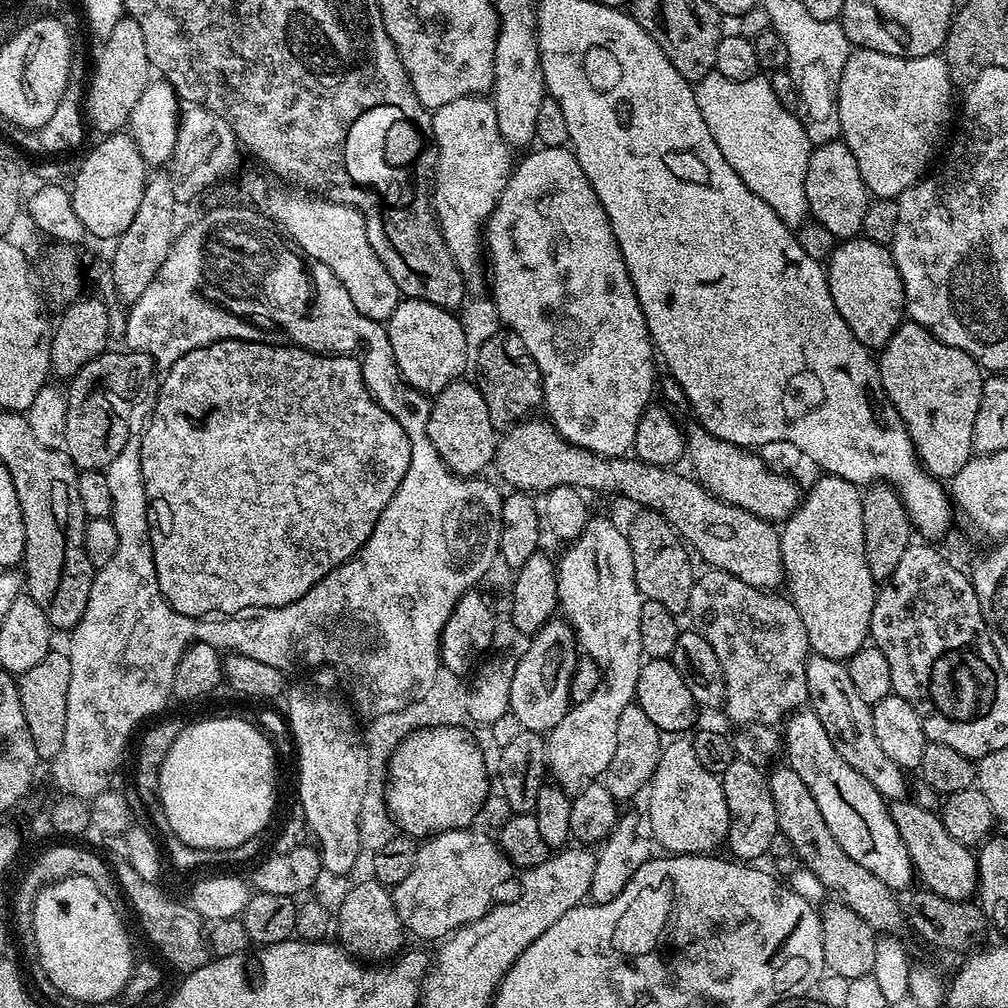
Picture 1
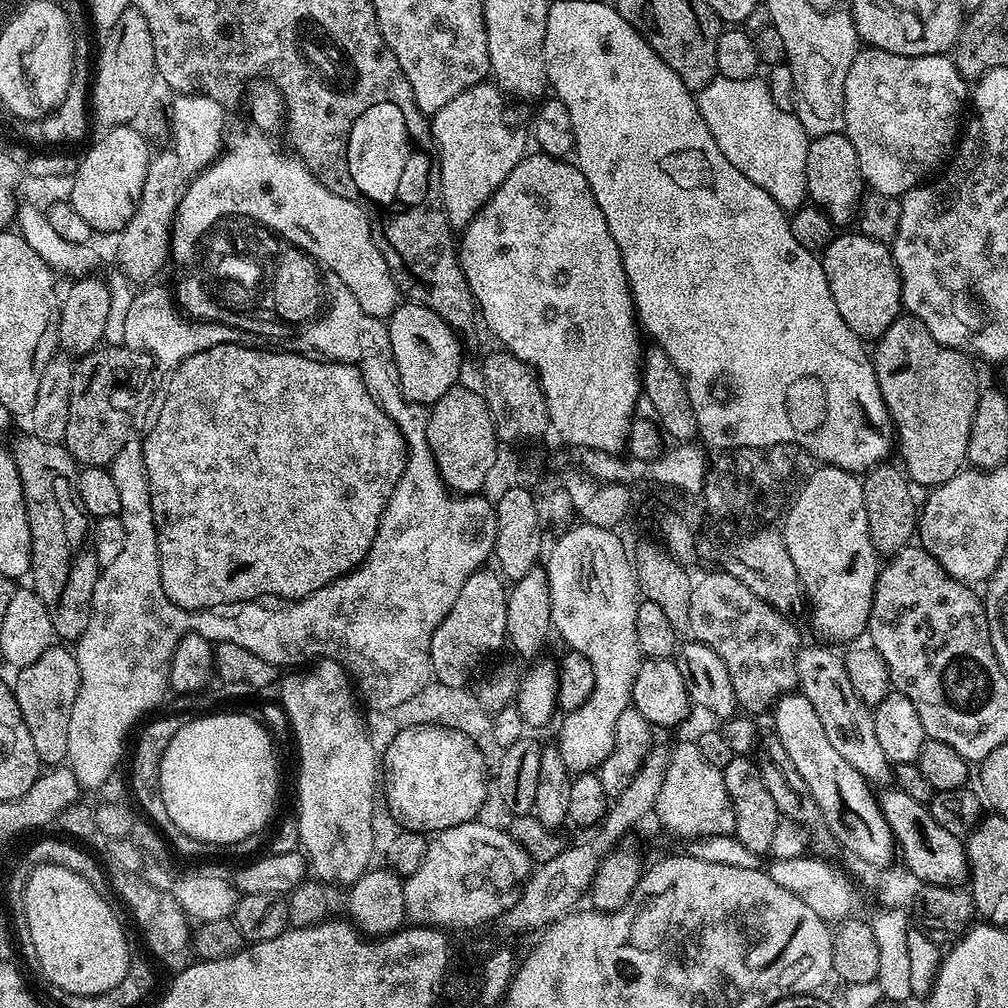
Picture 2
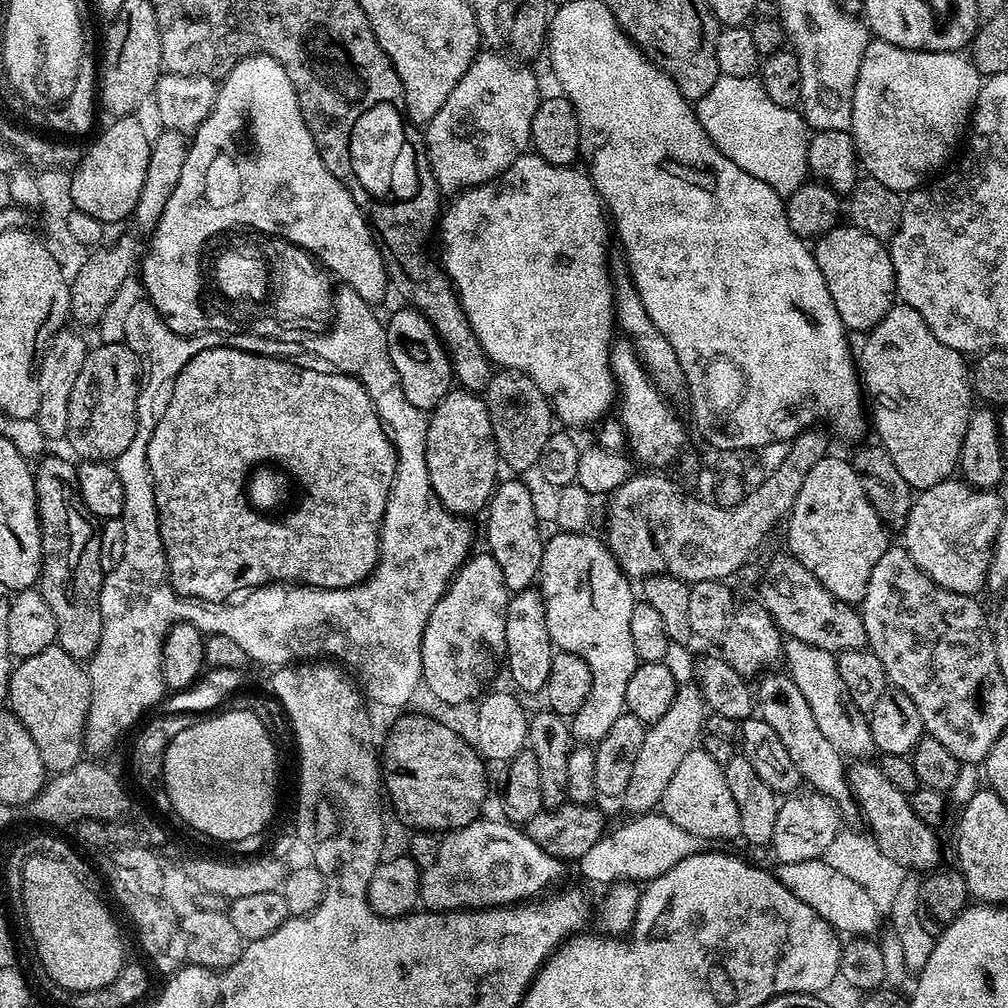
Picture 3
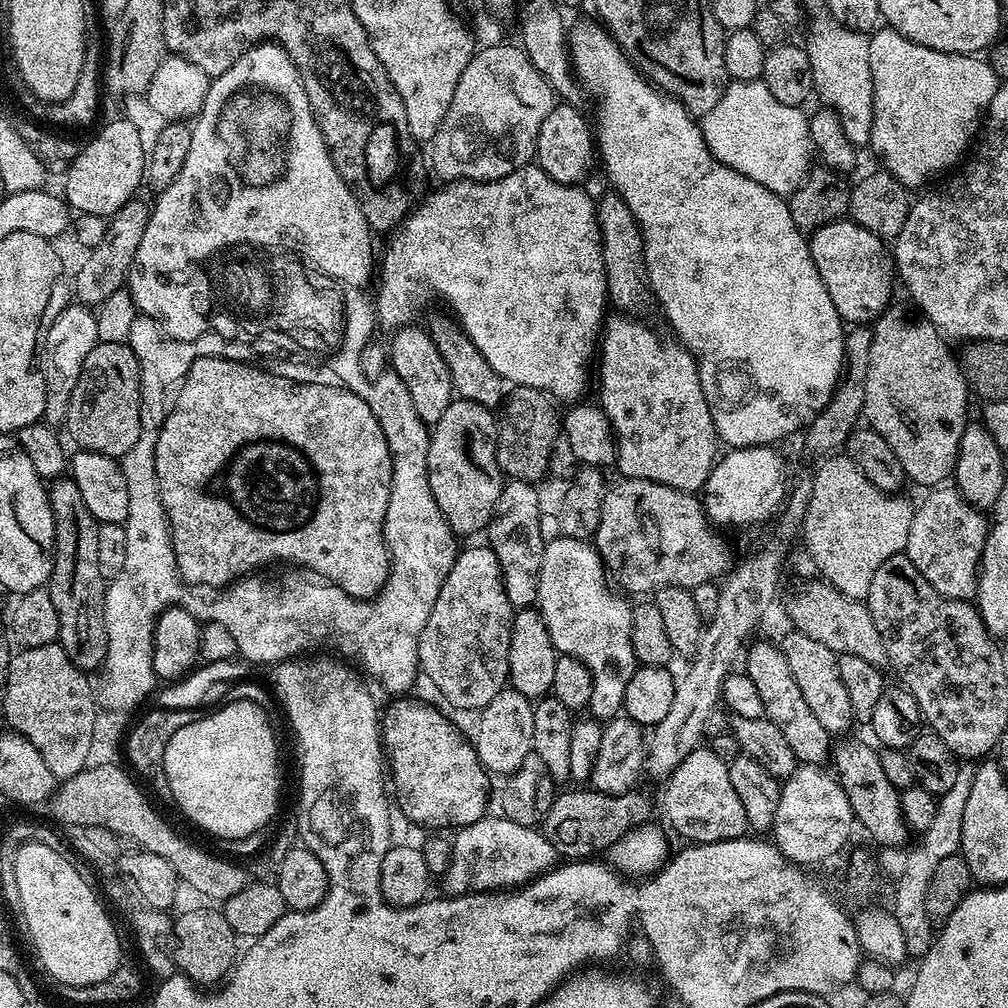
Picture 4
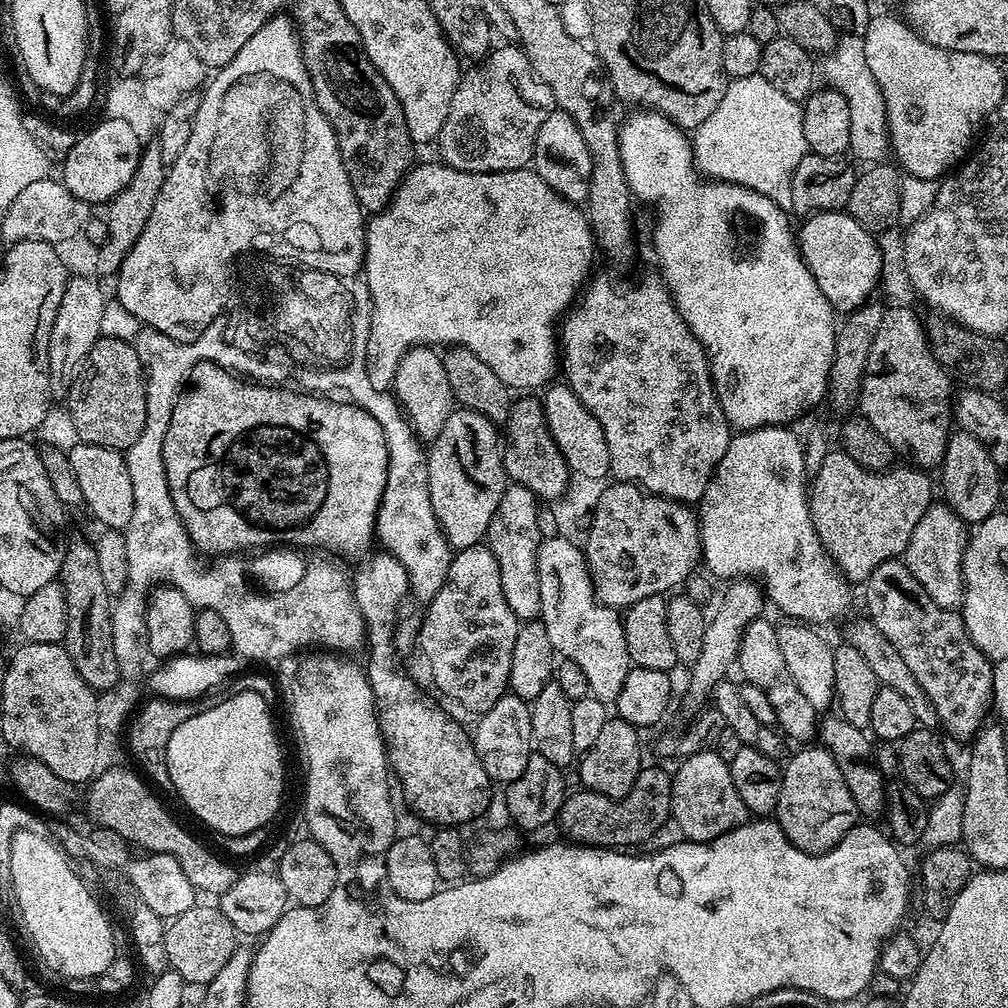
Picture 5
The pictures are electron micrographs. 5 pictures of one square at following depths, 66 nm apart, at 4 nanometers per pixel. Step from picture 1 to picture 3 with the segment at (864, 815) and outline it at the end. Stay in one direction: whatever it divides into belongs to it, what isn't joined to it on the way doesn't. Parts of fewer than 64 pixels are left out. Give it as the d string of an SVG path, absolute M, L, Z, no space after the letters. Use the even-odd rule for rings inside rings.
M769 671L764 677L769 676L760 684L760 692L758 688L759 719L774 726L774 731L778 738L782 738L790 758L794 758L794 766L798 766L801 777L807 783L809 780L812 783L809 785L820 795L827 796L845 821L857 819L858 809L848 785L845 757L841 756L840 751L834 746L830 746L822 730L818 730L818 722L814 722L814 714L810 710L810 705L806 703L802 690L798 690L796 683L783 671L776 671Z

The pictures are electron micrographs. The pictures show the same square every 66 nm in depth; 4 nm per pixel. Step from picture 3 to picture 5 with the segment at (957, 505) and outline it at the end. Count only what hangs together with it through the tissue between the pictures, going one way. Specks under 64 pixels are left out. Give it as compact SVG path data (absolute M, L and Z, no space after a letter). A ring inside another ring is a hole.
M933 502L922 514L918 526L914 526L914 534L910 534L910 542L903 554L903 561L918 578L922 590L938 602L943 608L959 609L964 603L964 579L962 578L962 558L968 546L970 532L963 520L954 514L954 510L943 502Z

